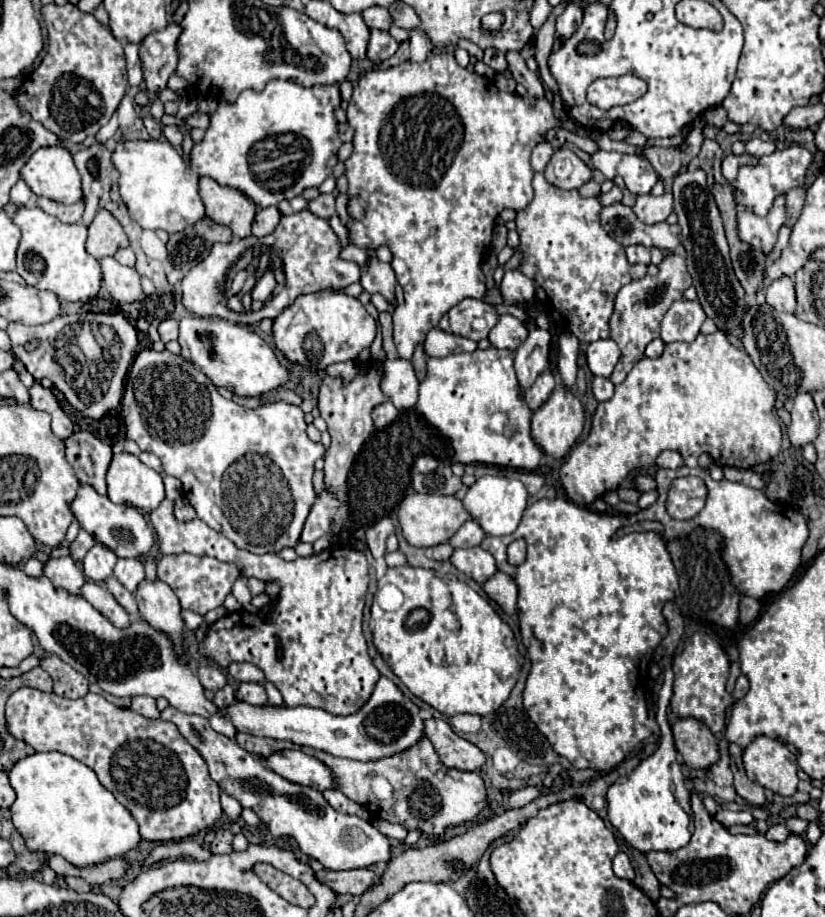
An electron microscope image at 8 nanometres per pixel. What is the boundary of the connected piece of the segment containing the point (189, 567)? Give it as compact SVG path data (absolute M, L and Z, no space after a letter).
M175 554L175 556L163 556L159 560L157 576L173 588L183 610L205 614L223 604L225 596L233 588L233 582L241 576L241 570L231 562L219 562L217 558L209 558L209 556Z

